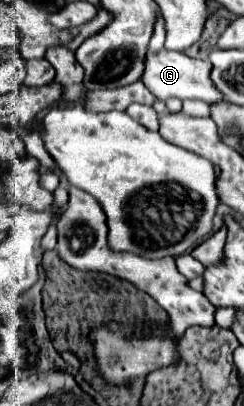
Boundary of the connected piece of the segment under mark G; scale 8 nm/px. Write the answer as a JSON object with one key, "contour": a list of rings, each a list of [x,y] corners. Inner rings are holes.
{"contour":[[[161,50],[159,54],[149,54],[145,62],[145,74],[141,82],[159,98],[179,98],[179,100],[203,100],[207,104],[217,104],[223,102],[225,96],[217,90],[217,86],[211,80],[211,62],[205,60],[195,60],[185,56],[183,52],[171,52],[171,50]]]}

